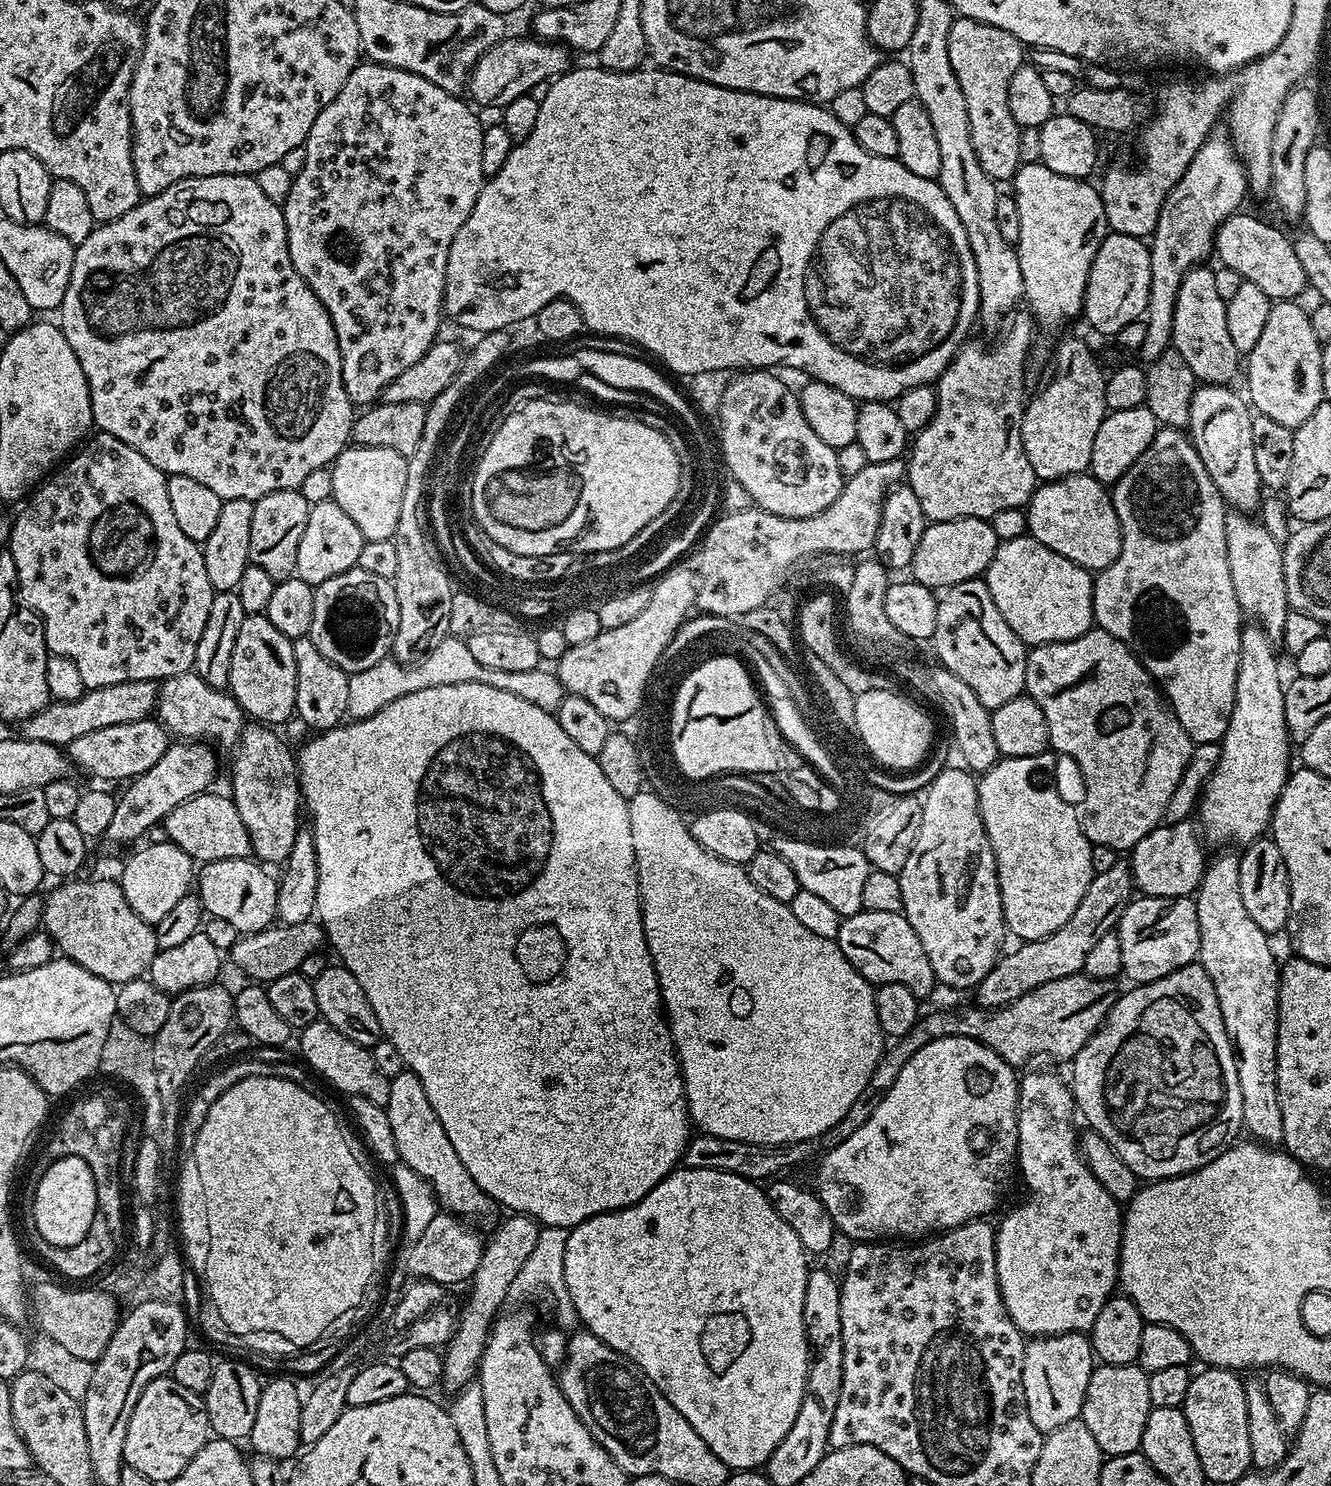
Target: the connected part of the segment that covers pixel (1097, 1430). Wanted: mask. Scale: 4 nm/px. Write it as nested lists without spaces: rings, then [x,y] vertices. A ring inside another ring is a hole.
[[[1100,1364],[1090,1374],[1080,1420],[1105,1457],[1121,1456],[1140,1451],[1142,1430],[1146,1430],[1146,1418],[1152,1409],[1148,1373],[1139,1364]]]

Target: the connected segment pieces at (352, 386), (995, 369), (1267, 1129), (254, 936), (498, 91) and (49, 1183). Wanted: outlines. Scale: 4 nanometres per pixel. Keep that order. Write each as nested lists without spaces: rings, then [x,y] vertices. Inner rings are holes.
[[[361,62],[361,63],[359,63],[359,64],[357,64],[357,65],[356,65],[356,69],[354,69],[354,71],[353,71],[353,72],[352,72],[352,73],[351,73],[351,74],[350,74],[350,78],[346,78],[346,82],[345,82],[345,83],[344,83],[344,85],[343,85],[343,86],[342,86],[342,90],[338,90],[338,94],[337,94],[337,95],[336,95],[336,96],[335,96],[335,97],[334,97],[334,99],[333,99],[333,100],[331,100],[331,102],[330,102],[330,103],[328,103],[328,104],[327,104],[327,106],[326,106],[326,107],[325,107],[325,108],[324,108],[324,109],[323,109],[323,110],[322,110],[322,114],[318,114],[318,118],[314,118],[314,126],[310,126],[310,134],[309,134],[309,135],[308,135],[308,138],[307,138],[307,140],[305,140],[305,142],[304,142],[304,147],[303,147],[303,151],[304,151],[304,159],[303,159],[303,161],[302,161],[302,163],[301,163],[301,164],[300,164],[300,165],[299,165],[299,168],[298,168],[298,171],[297,171],[297,172],[296,172],[296,173],[295,173],[295,176],[294,176],[294,179],[293,179],[293,182],[292,182],[292,192],[291,192],[291,193],[290,193],[290,194],[289,194],[289,196],[288,196],[288,197],[287,197],[287,198],[286,198],[286,200],[285,200],[285,202],[284,202],[284,204],[283,204],[283,205],[282,205],[282,207],[283,207],[283,209],[284,209],[284,221],[285,221],[285,222],[286,222],[286,230],[287,230],[287,231],[288,231],[288,249],[289,249],[289,250],[290,250],[290,258],[291,258],[291,259],[292,259],[292,261],[293,261],[293,262],[294,262],[294,270],[298,270],[298,274],[299,274],[299,275],[300,275],[300,276],[301,276],[301,277],[302,277],[302,279],[304,279],[304,281],[305,281],[305,282],[306,282],[306,283],[308,283],[308,285],[309,285],[309,286],[310,286],[310,290],[314,290],[314,294],[315,294],[315,295],[316,295],[316,296],[317,296],[317,297],[318,297],[318,299],[320,299],[320,301],[321,301],[321,302],[322,302],[322,306],[323,306],[323,307],[324,307],[324,308],[325,308],[325,309],[326,309],[326,311],[328,311],[328,313],[329,313],[329,314],[330,314],[330,318],[331,318],[331,319],[332,319],[332,325],[333,325],[333,326],[334,326],[334,330],[335,330],[335,331],[336,331],[336,341],[337,341],[337,342],[338,342],[338,350],[339,350],[339,351],[340,351],[340,360],[341,360],[341,362],[342,362],[342,382],[343,382],[343,383],[344,383],[344,389],[345,389],[345,390],[346,390],[346,394],[347,394],[347,395],[348,395],[348,399],[349,399],[349,400],[351,400],[351,401],[352,401],[352,403],[353,403],[353,405],[356,405],[356,406],[371,406],[371,405],[373,405],[373,404],[375,404],[375,403],[377,403],[377,401],[379,401],[379,400],[380,400],[380,399],[381,399],[381,396],[380,396],[380,391],[382,391],[382,390],[383,390],[383,388],[384,388],[384,387],[386,387],[386,386],[387,386],[387,384],[392,384],[392,383],[394,383],[394,382],[395,382],[395,380],[396,380],[396,379],[398,379],[398,378],[399,378],[399,376],[400,376],[400,375],[402,375],[402,374],[403,374],[403,372],[408,372],[408,371],[410,371],[410,370],[411,370],[411,368],[412,368],[412,367],[414,367],[414,366],[415,366],[415,364],[416,364],[416,363],[418,363],[418,362],[419,362],[419,360],[420,360],[420,359],[422,359],[422,358],[423,358],[423,356],[424,356],[424,355],[425,355],[425,356],[424,356],[424,359],[425,359],[425,357],[427,357],[427,356],[428,356],[428,355],[429,355],[429,353],[431,353],[431,350],[432,350],[432,346],[433,346],[433,344],[435,344],[435,343],[436,343],[436,341],[437,341],[437,339],[438,339],[438,333],[436,333],[436,331],[438,331],[438,330],[439,330],[439,328],[440,328],[440,316],[441,316],[441,320],[442,320],[442,313],[443,313],[443,312],[444,312],[444,287],[445,287],[445,286],[446,286],[446,262],[447,262],[447,261],[448,261],[448,255],[449,255],[449,254],[450,254],[450,246],[451,246],[451,245],[452,245],[452,243],[453,243],[453,242],[454,242],[454,238],[455,238],[455,237],[456,237],[456,235],[457,235],[457,234],[458,234],[458,230],[462,230],[462,226],[463,226],[463,225],[464,225],[464,223],[465,223],[465,222],[466,222],[466,218],[470,218],[470,214],[471,214],[471,213],[472,213],[472,211],[473,211],[473,210],[474,210],[474,202],[478,202],[478,194],[479,194],[479,193],[480,193],[480,192],[481,192],[481,190],[483,190],[483,188],[484,188],[484,185],[485,185],[485,183],[486,183],[486,177],[485,177],[485,174],[484,174],[484,171],[483,171],[483,170],[482,170],[482,134],[483,134],[483,133],[484,133],[484,129],[485,129],[485,125],[484,125],[484,124],[483,124],[483,123],[481,123],[481,124],[480,124],[480,120],[479,120],[479,118],[478,118],[478,117],[476,117],[476,116],[475,116],[475,114],[474,114],[474,113],[472,113],[472,112],[471,112],[471,110],[470,110],[470,109],[468,109],[468,108],[467,108],[467,106],[466,106],[466,105],[464,105],[464,104],[463,104],[463,102],[462,102],[462,101],[460,101],[460,99],[461,99],[461,97],[460,97],[460,96],[459,96],[459,95],[456,95],[456,94],[453,94],[453,93],[450,93],[450,92],[447,92],[447,91],[446,91],[446,90],[442,90],[442,86],[434,86],[434,82],[430,82],[430,81],[429,81],[429,80],[427,80],[427,79],[426,79],[426,78],[422,78],[422,77],[421,77],[421,76],[419,76],[419,75],[418,75],[418,74],[414,74],[414,73],[413,73],[413,72],[407,72],[407,71],[406,71],[406,70],[402,70],[402,69],[401,69],[401,68],[387,68],[387,67],[386,67],[386,65],[384,65],[384,64],[373,64],[373,63],[371,63],[371,62]]]
[[[1020,310],[1011,317],[1010,323],[1003,329],[1001,338],[997,344],[972,344],[965,342],[956,353],[955,358],[948,363],[948,368],[935,381],[936,390],[936,413],[934,418],[920,432],[915,433],[910,444],[910,451],[906,456],[906,483],[912,487],[914,494],[918,494],[918,506],[922,506],[924,519],[928,522],[937,520],[957,520],[958,518],[978,518],[979,520],[991,521],[994,514],[1002,510],[1014,510],[1024,508],[1032,495],[1036,493],[1038,481],[1034,474],[1034,466],[1030,466],[1030,458],[1026,458],[1026,450],[1022,450],[1022,418],[1026,407],[1026,395],[1024,396],[1024,363],[1028,360],[1028,351],[1032,348],[1032,328],[1034,320],[1027,311]]]
[[[1220,850],[1216,857],[1207,861],[1204,876],[1195,893],[1200,927],[1200,954],[1198,962],[1206,970],[1214,990],[1218,994],[1218,1006],[1222,1010],[1222,1022],[1232,1043],[1238,1070],[1238,1090],[1242,1090],[1243,1131],[1249,1132],[1253,1141],[1276,1146],[1283,1141],[1282,1106],[1278,1106],[1278,1078],[1276,1077],[1276,1055],[1278,1054],[1278,1022],[1280,1011],[1280,968],[1272,953],[1269,933],[1255,924],[1242,902],[1242,890],[1238,886],[1240,857],[1235,851]]]
[[[315,919],[297,924],[280,924],[270,928],[264,928],[261,932],[250,932],[241,935],[234,942],[230,950],[232,964],[240,972],[248,975],[252,982],[271,982],[282,978],[291,972],[299,972],[302,962],[310,958],[310,954],[321,951],[326,944],[326,933]]]
[[[505,38],[495,44],[486,54],[482,54],[471,65],[470,75],[466,80],[467,95],[472,95],[484,108],[507,106],[519,96],[527,96],[541,84],[547,85],[558,76],[569,71],[569,49],[562,44],[549,44],[543,40],[511,40]]]
[[[71,1154],[57,1155],[37,1182],[30,1211],[36,1223],[36,1232],[43,1243],[65,1248],[74,1246],[74,1242],[82,1242],[82,1238],[86,1238],[86,1230],[90,1230],[90,1222],[98,1214],[94,1174],[85,1160]]]

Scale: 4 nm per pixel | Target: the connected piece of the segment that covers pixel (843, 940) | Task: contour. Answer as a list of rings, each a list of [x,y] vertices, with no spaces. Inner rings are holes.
[[[861,910],[853,916],[843,917],[840,922],[840,932],[835,941],[839,944],[842,954],[846,954],[850,966],[854,966],[854,970],[858,970],[858,974],[866,977],[868,983],[873,986],[901,984],[912,989],[920,998],[930,995],[932,987],[937,987],[938,981],[930,966],[930,958],[926,958],[926,950],[922,950],[922,942],[918,942],[918,934],[914,934],[914,926],[910,926],[908,919],[899,912],[878,914]]]

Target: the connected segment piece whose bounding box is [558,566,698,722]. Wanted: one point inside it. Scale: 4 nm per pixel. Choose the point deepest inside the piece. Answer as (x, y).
(609, 671)

